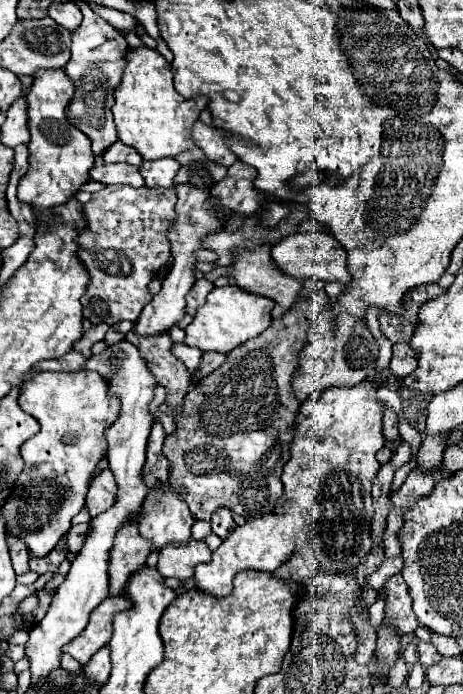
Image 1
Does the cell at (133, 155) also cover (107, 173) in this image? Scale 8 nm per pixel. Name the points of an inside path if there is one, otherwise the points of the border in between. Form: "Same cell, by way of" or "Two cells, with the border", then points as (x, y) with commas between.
Two cells, with the border (99, 159), (106, 163), (124, 162), (139, 167)

